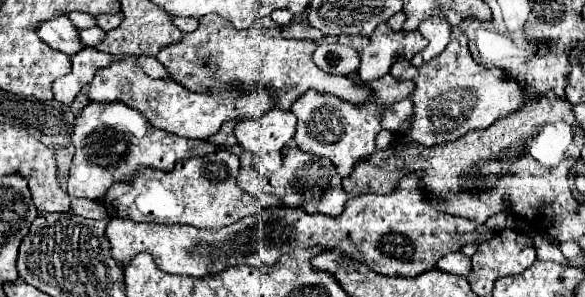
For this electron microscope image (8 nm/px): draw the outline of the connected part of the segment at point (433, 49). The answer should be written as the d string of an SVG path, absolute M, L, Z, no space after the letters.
M429 17L419 25L419 33L423 37L427 37L431 43L427 47L427 51L419 53L411 63L413 65L421 65L425 61L429 61L431 57L439 55L451 41L451 25L445 17Z

